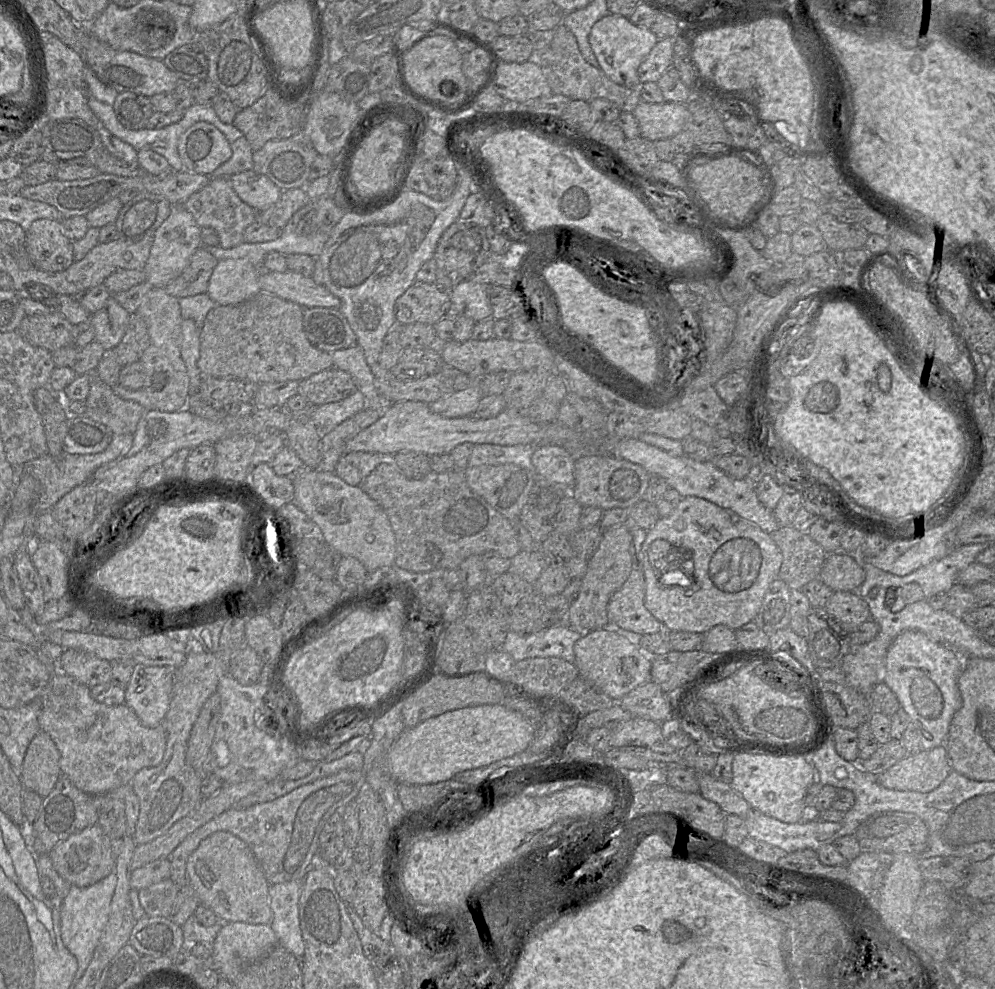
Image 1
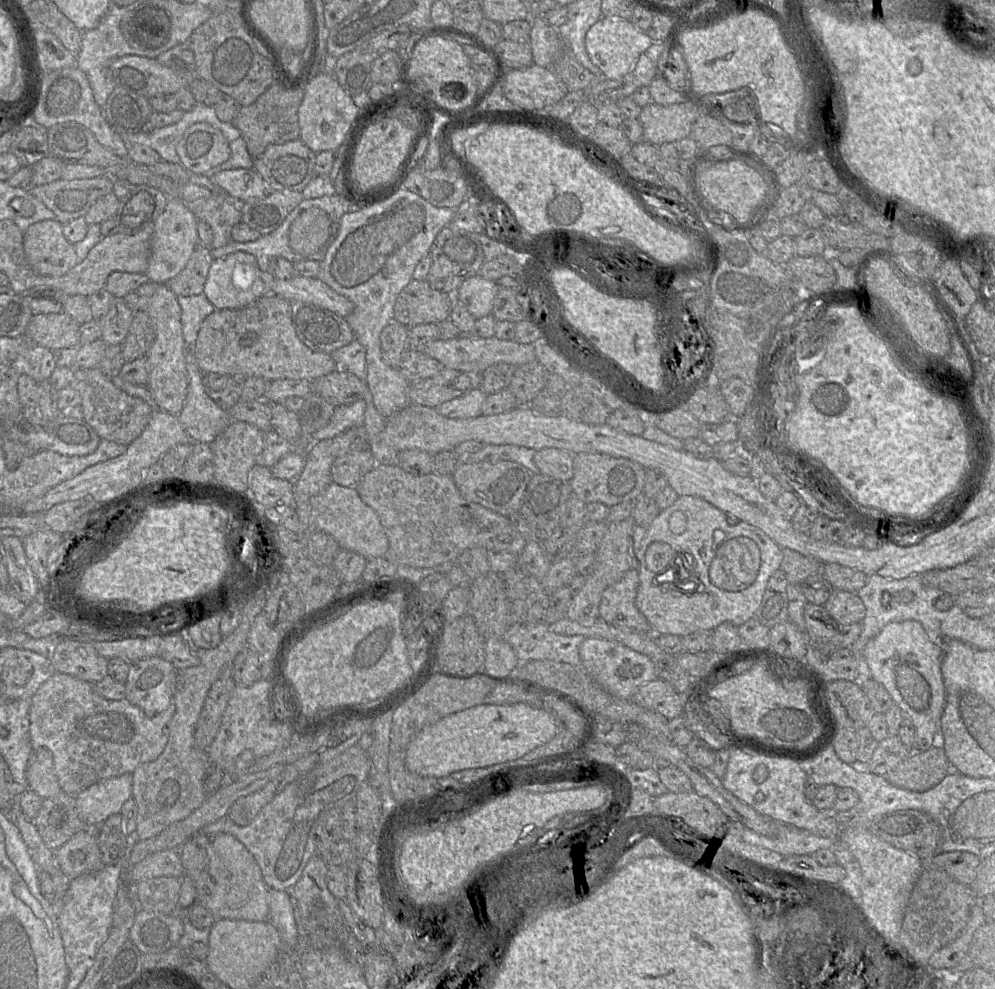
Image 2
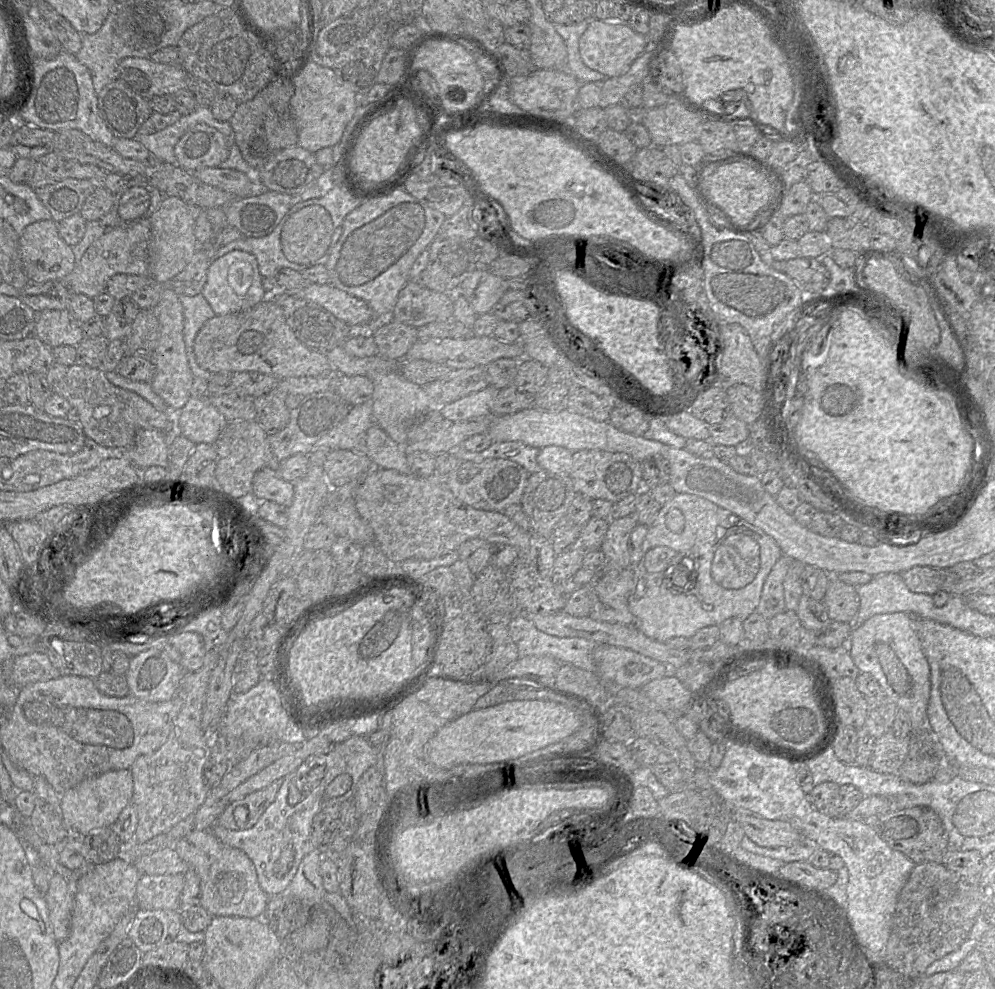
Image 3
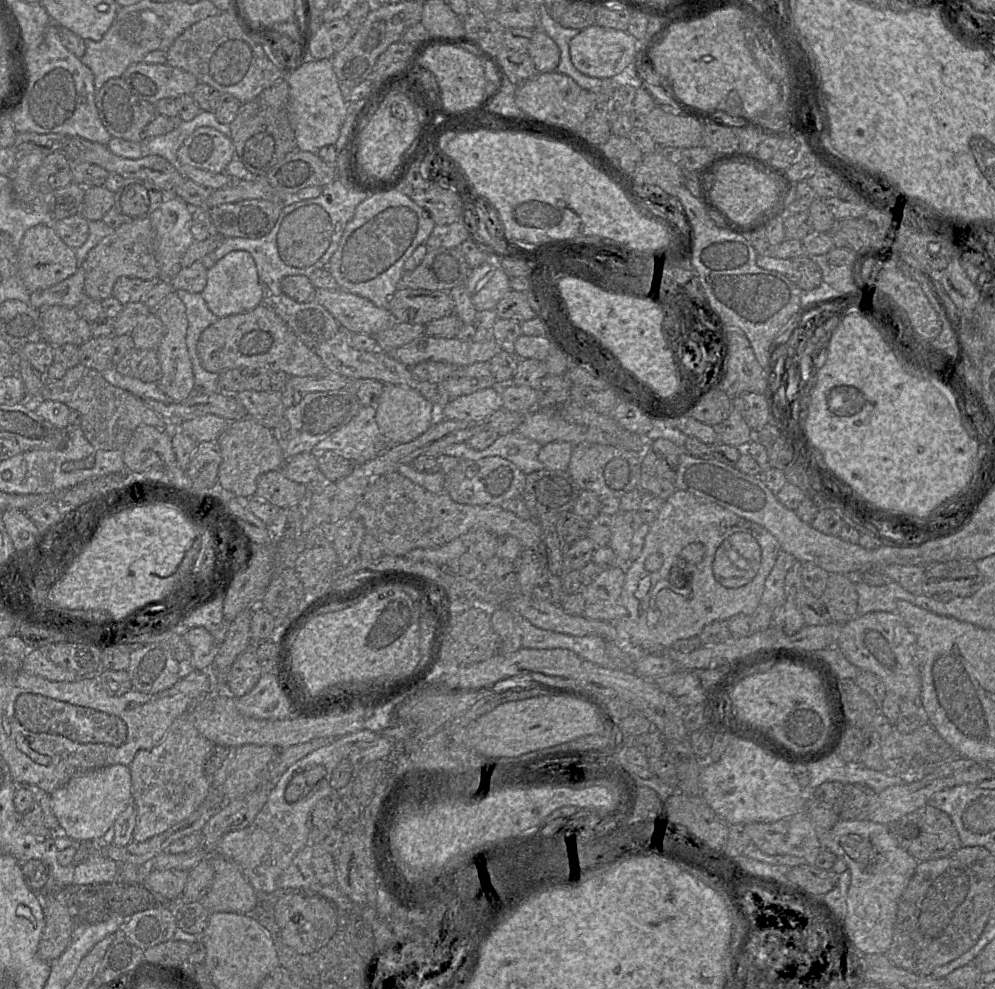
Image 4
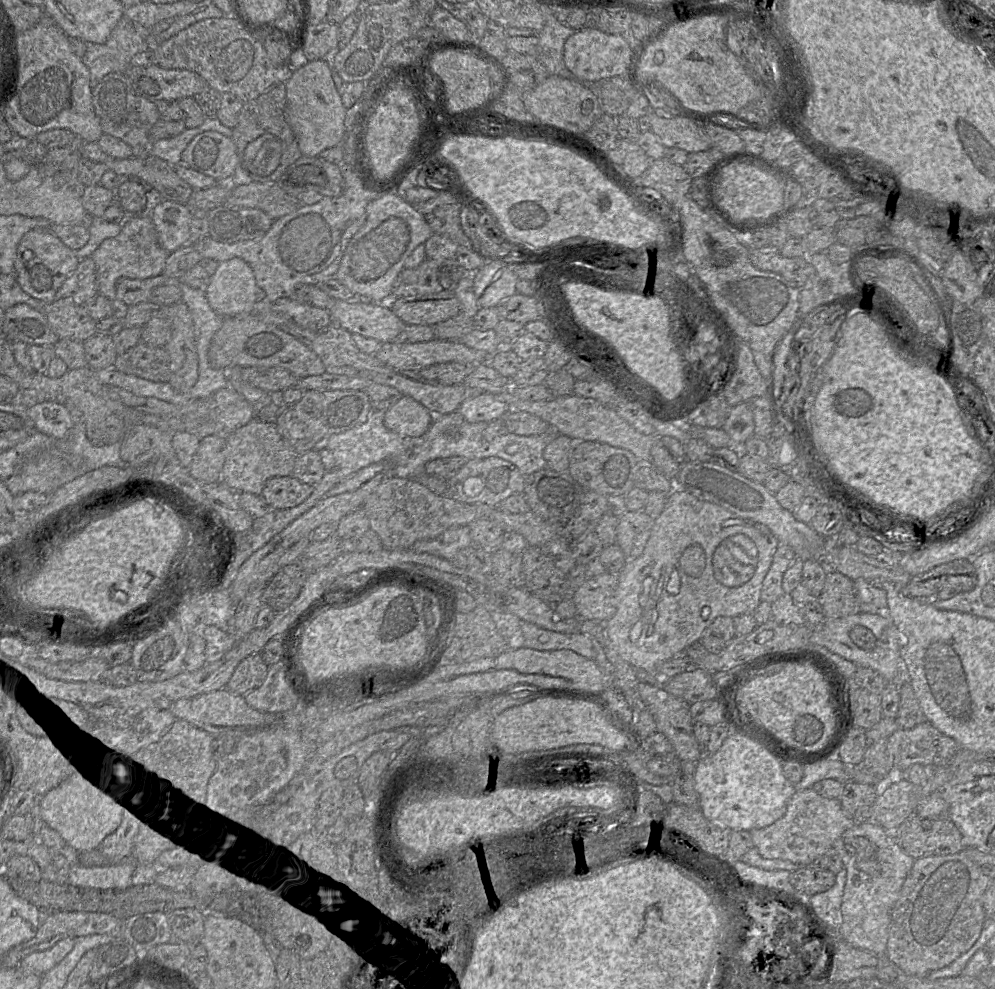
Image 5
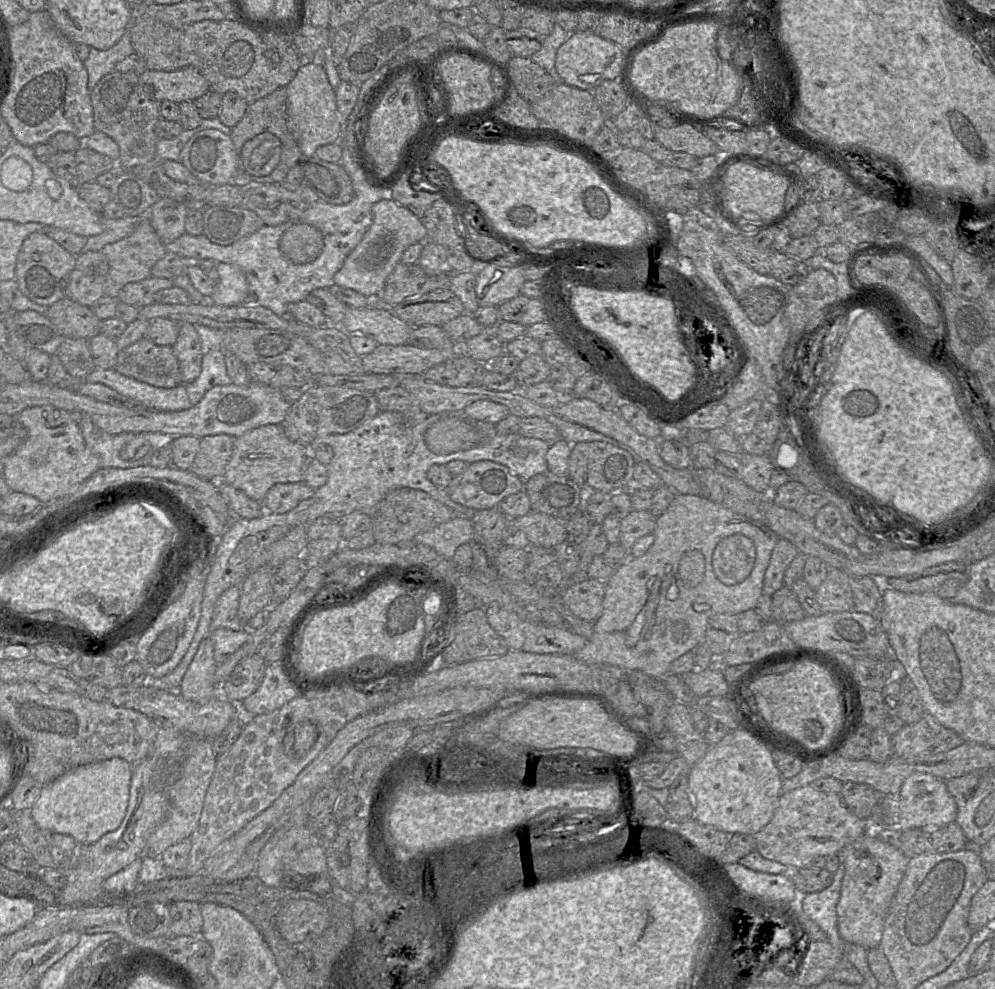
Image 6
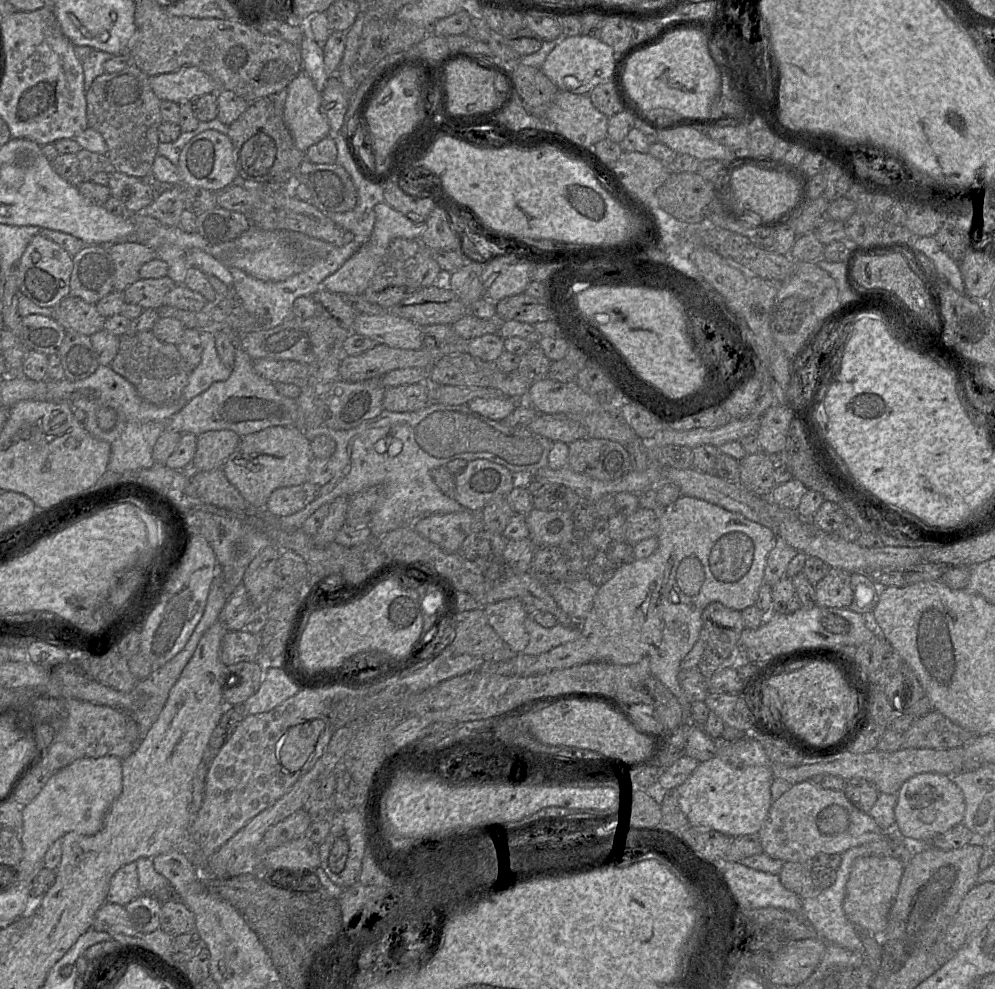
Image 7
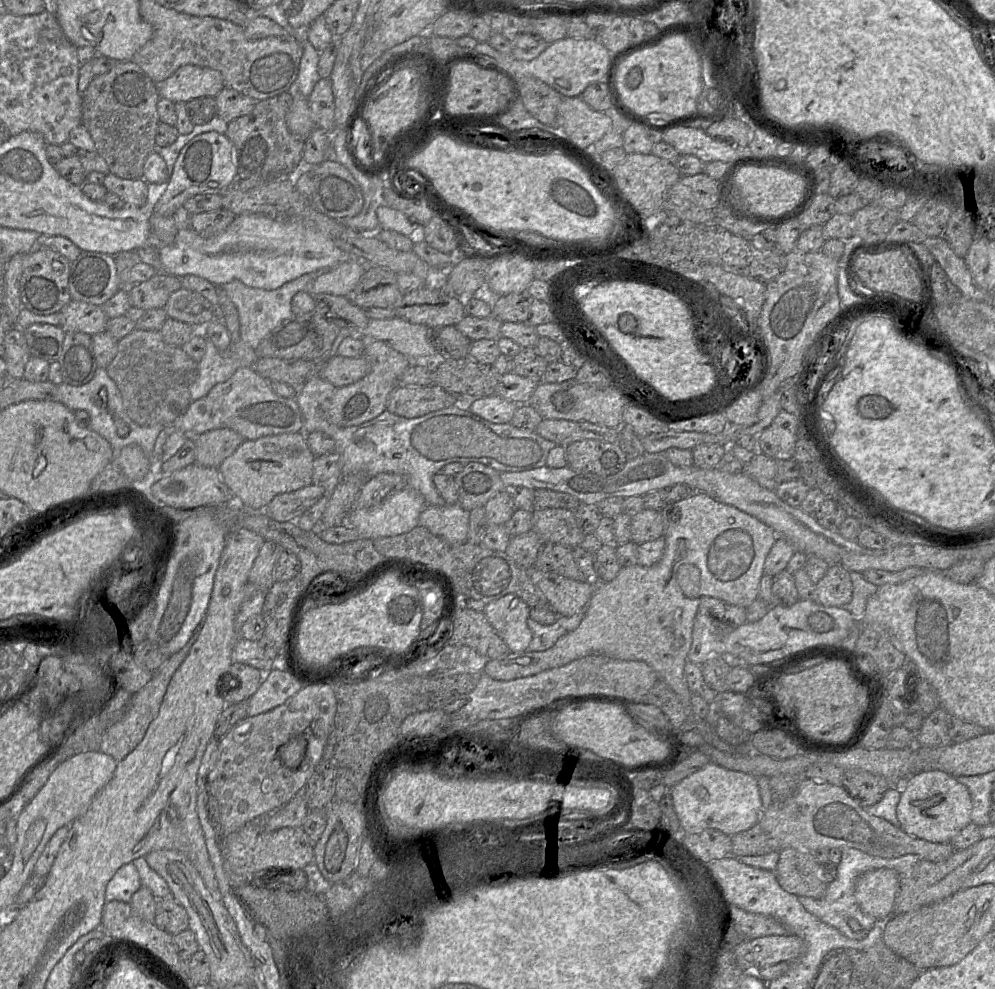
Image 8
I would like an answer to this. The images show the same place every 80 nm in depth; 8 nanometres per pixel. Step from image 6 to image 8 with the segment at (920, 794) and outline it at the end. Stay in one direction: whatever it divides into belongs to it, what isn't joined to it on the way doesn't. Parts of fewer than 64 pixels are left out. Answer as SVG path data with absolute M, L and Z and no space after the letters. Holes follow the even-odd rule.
M923 770L902 781L902 792L896 815L900 828L918 839L934 843L950 843L952 838L971 823L972 800L968 788L954 776L941 770Z

